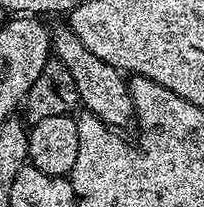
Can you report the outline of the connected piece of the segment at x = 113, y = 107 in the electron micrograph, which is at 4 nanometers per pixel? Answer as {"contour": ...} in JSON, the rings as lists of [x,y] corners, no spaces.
{"contour":[[[65,20],[55,21],[58,22],[49,26],[52,53],[60,63],[64,63],[64,67],[68,67],[76,83],[81,106],[111,127],[123,127],[122,125],[128,124],[129,121],[131,124],[135,120],[134,104],[130,86],[121,70],[110,66],[103,59],[97,58],[91,51],[88,51],[87,47],[84,47],[80,39],[70,30]]]}

